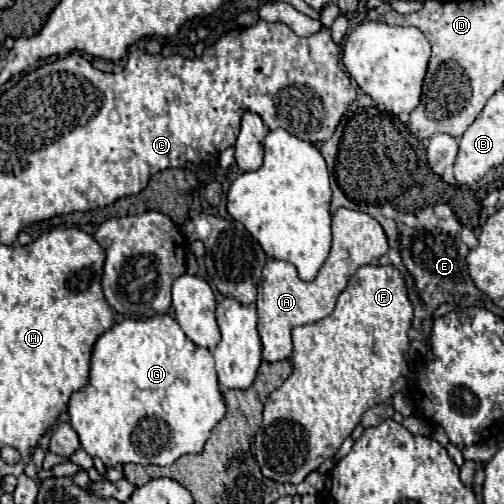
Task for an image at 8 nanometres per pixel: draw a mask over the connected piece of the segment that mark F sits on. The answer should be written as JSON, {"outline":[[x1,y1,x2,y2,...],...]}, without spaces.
{"outline":[[363,265,357,269,357,273,349,279,347,287,343,289,343,293,339,295,337,299,337,305,335,305,335,311,327,317,323,317,321,321,317,323,311,323,311,325,303,325,303,327,295,327,293,329,293,355,291,355,291,361,293,361,293,373,283,381,281,387,277,387,267,403,265,403,265,409,263,409,263,423,261,423,261,429,257,431,255,435,255,457,257,457,257,463,261,467,261,473,277,483,301,483,311,471,319,469,319,465,331,457,333,453,337,453,337,449,341,447,341,443,351,435,351,431,355,429,355,425,361,421,361,415,365,409,377,405,377,403,387,403,391,401,391,397,397,393,397,391,403,391,405,385,407,385,407,379,409,379,409,337,407,337,407,331,411,327,411,319,413,319,413,307,411,307,411,301,407,299,407,291,405,291,405,283,403,283,403,277,401,273,387,265,387,267,381,267,381,265]]}

